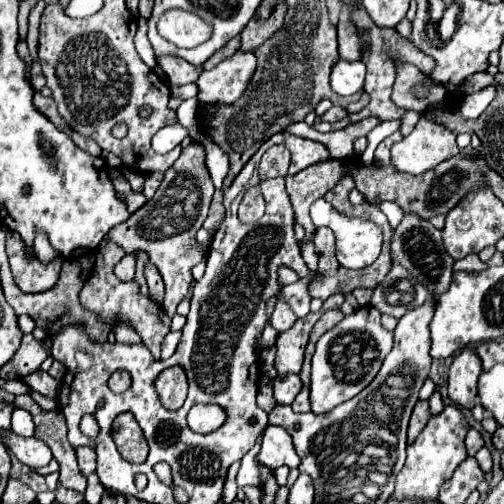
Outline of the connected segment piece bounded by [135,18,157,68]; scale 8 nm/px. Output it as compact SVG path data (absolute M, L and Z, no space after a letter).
M139 18L139 26L137 26L137 34L135 34L135 48L141 56L141 60L147 62L149 68L155 68L157 60L155 60L153 48L151 48L149 38L147 38L147 20L145 18Z

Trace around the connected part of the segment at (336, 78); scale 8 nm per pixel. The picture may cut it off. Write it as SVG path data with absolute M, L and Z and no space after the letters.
M339 58L331 66L331 88L341 96L351 96L357 90L361 90L363 80L365 80L365 64L359 60L347 62Z

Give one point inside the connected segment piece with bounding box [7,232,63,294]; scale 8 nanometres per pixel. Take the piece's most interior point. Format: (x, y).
(29, 272)

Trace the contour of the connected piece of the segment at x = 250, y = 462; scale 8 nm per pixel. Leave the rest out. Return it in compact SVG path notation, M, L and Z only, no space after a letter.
M265 428L262 430L261 436L258 438L255 446L253 446L247 453L247 456L241 460L241 468L239 468L239 472L237 472L237 486L239 486L239 488L243 488L243 486L247 486L247 484L249 484L249 486L261 488L261 480L255 464L255 458L260 450L264 431Z

